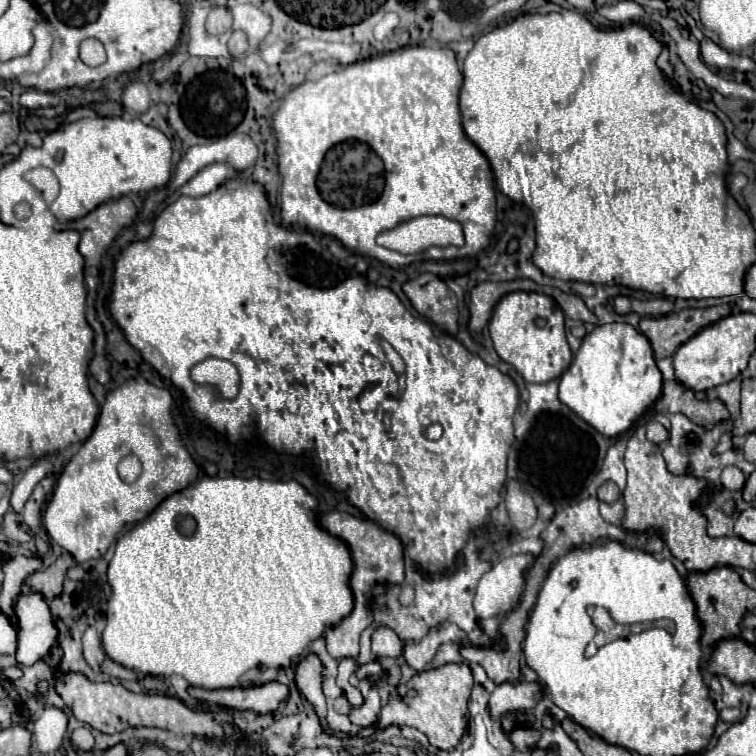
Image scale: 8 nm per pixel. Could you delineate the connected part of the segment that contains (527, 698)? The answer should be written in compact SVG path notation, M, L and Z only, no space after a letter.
M499 684L491 698L489 698L489 714L491 718L499 718L509 712L521 712L521 710L531 710L541 694L539 684Z

